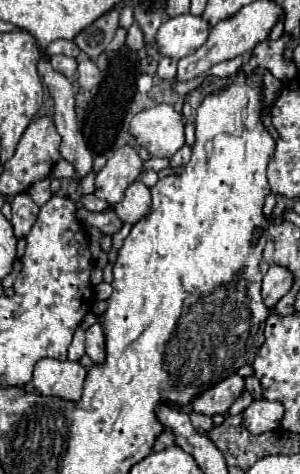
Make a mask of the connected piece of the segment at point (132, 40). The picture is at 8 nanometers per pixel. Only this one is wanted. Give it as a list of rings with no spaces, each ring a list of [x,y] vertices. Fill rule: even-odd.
[[[133,24],[129,30],[127,30],[127,48],[133,50],[133,52],[139,52],[143,48],[143,32],[139,30],[137,24]]]

